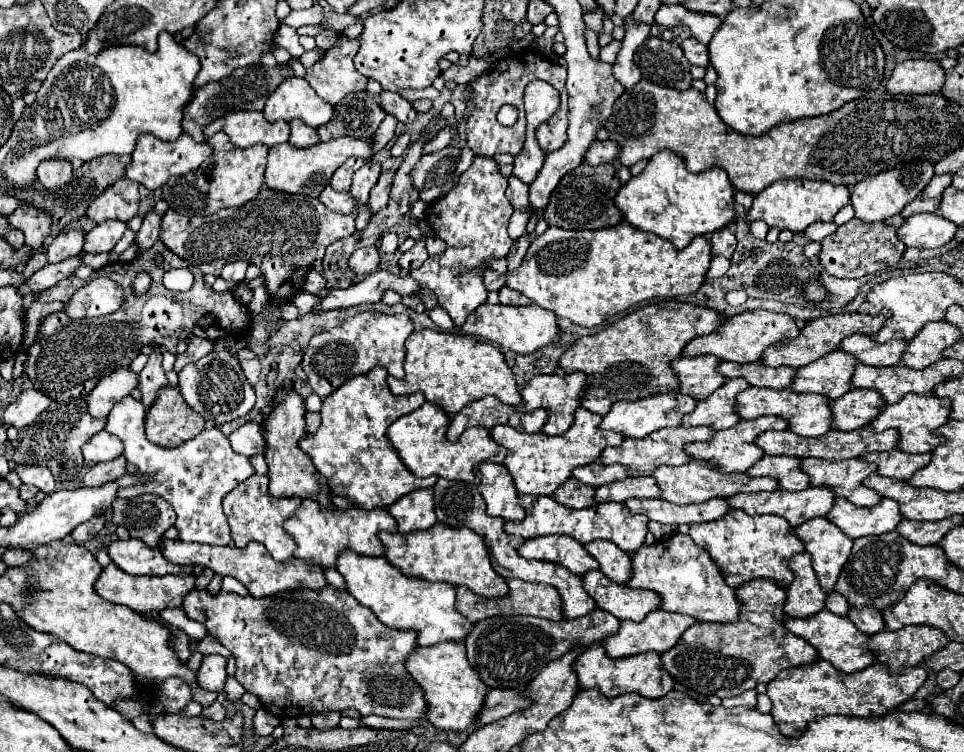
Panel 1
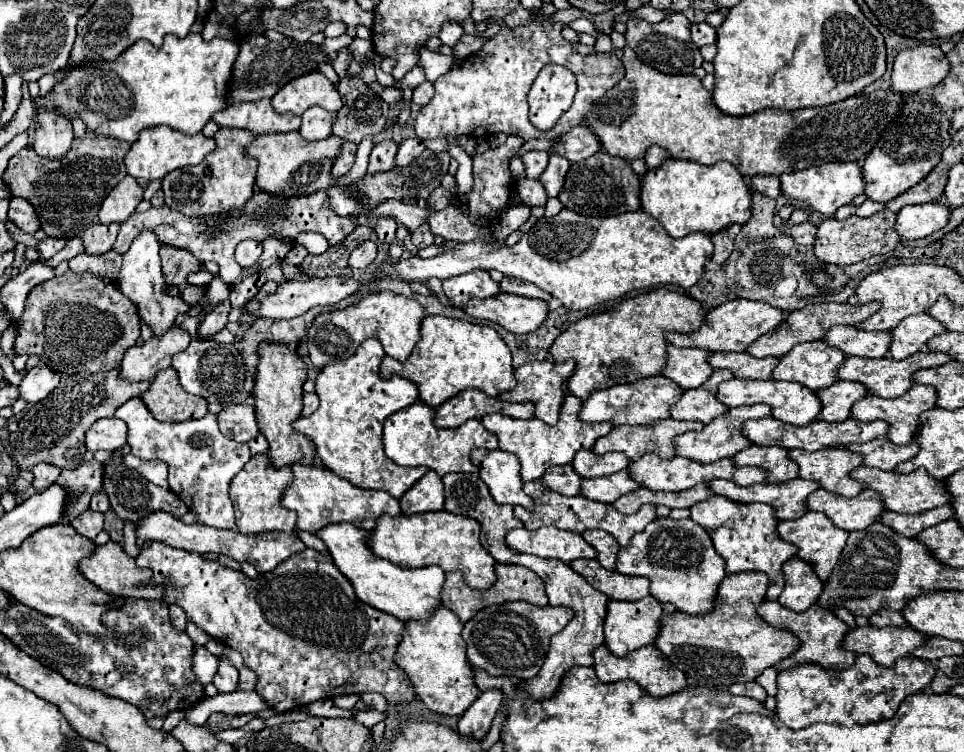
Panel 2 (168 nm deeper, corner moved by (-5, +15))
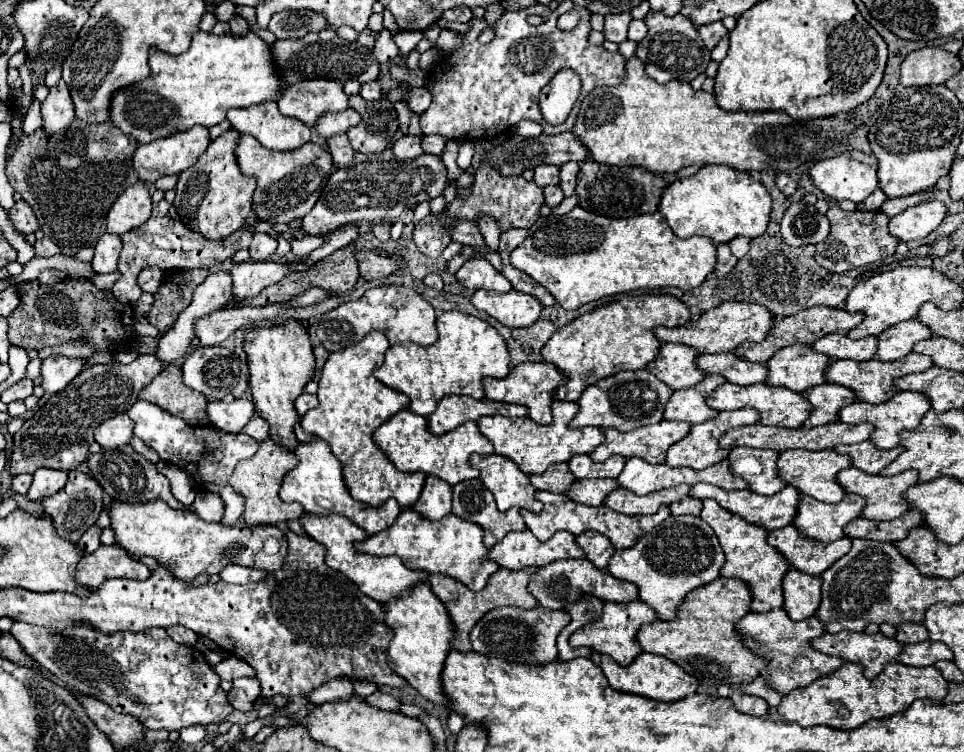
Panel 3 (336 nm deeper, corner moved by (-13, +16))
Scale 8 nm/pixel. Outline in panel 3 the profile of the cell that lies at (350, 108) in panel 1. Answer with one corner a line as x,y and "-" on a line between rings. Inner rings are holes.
352,96
350,106
362,114
362,124
348,130
350,144
356,152
376,154
390,148
394,134
398,132
398,114
388,100
368,102
362,96

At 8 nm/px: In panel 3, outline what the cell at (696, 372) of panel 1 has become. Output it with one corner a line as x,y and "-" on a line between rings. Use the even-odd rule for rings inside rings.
662,344
658,356
648,364
648,370
666,386
680,390
700,382
700,368
696,368
696,350
684,344

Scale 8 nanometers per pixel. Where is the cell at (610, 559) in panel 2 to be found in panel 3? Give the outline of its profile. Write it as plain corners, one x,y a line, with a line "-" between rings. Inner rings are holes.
584,532
580,536
574,538
576,544
586,552
586,558
598,568
598,570
606,570
610,556
614,554
612,544
608,544
606,536
600,536
596,532

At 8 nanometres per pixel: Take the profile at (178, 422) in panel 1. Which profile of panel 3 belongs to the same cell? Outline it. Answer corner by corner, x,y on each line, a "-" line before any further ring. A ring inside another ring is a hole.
166,364
164,370
142,388
140,400
158,404
174,416
180,416
186,424
208,426
208,416
204,412
206,400
196,390
182,384
182,370
176,364

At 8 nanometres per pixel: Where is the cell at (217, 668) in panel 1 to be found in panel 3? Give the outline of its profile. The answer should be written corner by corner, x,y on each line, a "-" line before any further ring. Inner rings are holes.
236,678
232,690
228,692
230,704
240,712
250,712
260,698
260,682
252,678

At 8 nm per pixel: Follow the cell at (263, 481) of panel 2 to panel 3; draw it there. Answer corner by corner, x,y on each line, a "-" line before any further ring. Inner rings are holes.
270,438
258,442
258,452
252,458
240,460
238,466
234,468
230,476
232,488
244,498
244,522
248,526
258,526
258,524
278,524
278,522
288,522
288,520
298,520
304,514
304,508
296,502
282,502
278,496
282,478
288,470
292,470
298,464
294,452
282,448
280,444
272,442

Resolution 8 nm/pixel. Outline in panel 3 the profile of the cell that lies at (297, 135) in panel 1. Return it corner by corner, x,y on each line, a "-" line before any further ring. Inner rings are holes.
348,108
346,112
332,112
332,114
324,114
318,124
316,124
316,130
322,138
328,138
328,136
334,136
334,134
342,134
346,132
348,128
360,124
360,114
354,110
354,108

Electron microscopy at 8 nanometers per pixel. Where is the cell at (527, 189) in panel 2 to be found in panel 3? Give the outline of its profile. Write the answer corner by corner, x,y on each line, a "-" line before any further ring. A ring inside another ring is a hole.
548,186
548,188
544,188
544,196
546,196
546,204
550,208
556,208
564,200
564,194
562,194
560,186

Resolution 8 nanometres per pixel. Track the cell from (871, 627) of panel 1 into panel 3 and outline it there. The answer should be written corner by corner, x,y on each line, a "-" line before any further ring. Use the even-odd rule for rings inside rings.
900,624
896,640
900,640
902,644
924,642
924,640
928,640
928,630
922,624

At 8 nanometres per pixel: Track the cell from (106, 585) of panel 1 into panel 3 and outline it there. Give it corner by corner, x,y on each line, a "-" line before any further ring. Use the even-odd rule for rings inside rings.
100,546
92,554
84,554
78,562
76,580
94,590
104,580
110,578
130,578
130,580
146,580
150,576
150,570
126,554
120,546

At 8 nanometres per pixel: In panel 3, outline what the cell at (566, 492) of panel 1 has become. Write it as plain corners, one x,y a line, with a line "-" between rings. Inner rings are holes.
566,462
550,464
544,474
530,476
530,484
532,484
536,490
548,490
548,492
554,492
554,494
566,492
566,488
570,488
570,484
572,484
574,480
576,480
576,478
572,476
572,472
568,472
568,464
566,464

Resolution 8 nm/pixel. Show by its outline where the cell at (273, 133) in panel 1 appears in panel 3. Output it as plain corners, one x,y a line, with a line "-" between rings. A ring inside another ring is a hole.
276,102
228,110
228,120
238,132
254,136
268,150
296,150
310,140
310,128
280,114

